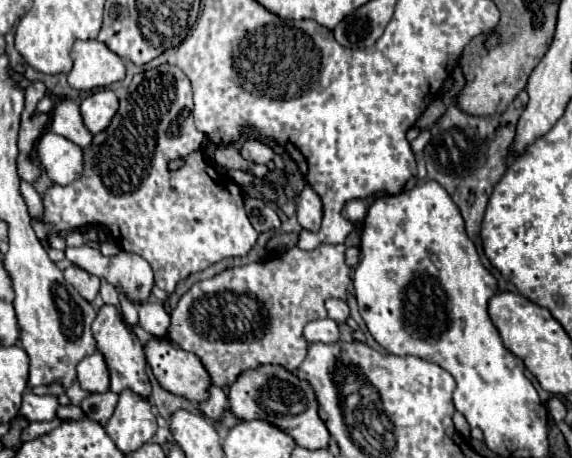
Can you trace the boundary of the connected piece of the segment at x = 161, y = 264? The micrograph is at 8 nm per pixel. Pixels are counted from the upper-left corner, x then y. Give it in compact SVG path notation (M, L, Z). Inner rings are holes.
M161 64L153 70L135 74L113 122L107 126L107 130L95 134L91 148L85 150L85 168L81 178L67 186L51 186L43 198L45 224L53 224L59 232L77 230L85 224L111 230L111 240L117 242L119 248L135 252L151 264L155 284L169 294L193 272L205 270L223 258L247 256L259 236L245 214L241 194L209 194L209 190L221 190L221 186L229 186L229 182L221 178L221 174L203 158L203 152L197 150L205 134L201 134L193 124L191 96L191 82L185 78L185 72L179 66ZM187 154L189 158L185 158L181 168L167 170L171 160Z

